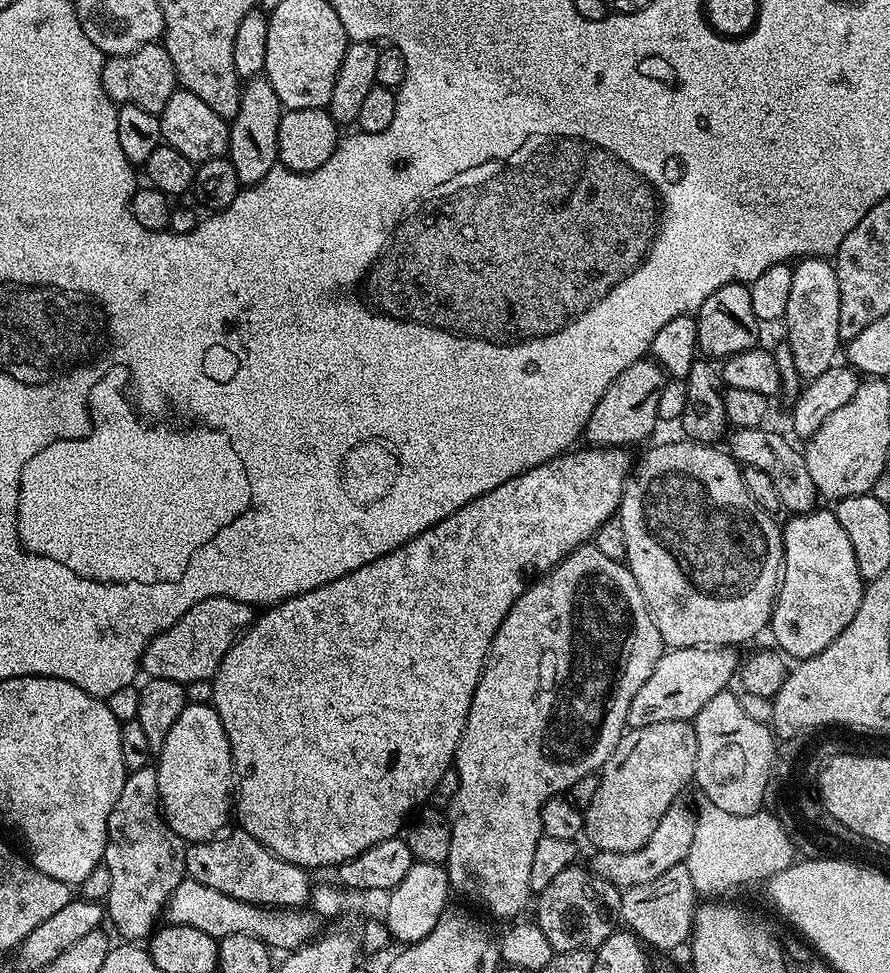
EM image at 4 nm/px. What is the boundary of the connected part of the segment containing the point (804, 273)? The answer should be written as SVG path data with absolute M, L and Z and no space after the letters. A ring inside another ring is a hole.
M819 256L801 259L792 270L790 299L782 321L783 327L788 327L786 342L794 353L794 370L798 370L801 381L818 378L818 374L826 374L826 370L837 363L836 351L842 348L838 334L839 305L838 278L833 261Z

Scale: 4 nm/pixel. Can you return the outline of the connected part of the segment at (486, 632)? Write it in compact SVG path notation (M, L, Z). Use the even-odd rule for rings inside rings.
M583 447L563 452L542 466L534 466L510 478L510 482L502 482L502 486L494 486L494 490L454 510L450 518L442 518L442 522L430 526L390 554L306 594L297 594L281 604L265 607L261 611L264 613L261 616L259 613L253 619L250 627L236 639L234 646L230 646L216 675L211 679L214 686L211 705L216 709L218 718L222 718L222 726L230 742L238 788L240 784L240 797L237 795L234 800L234 816L240 819L239 827L243 831L262 842L262 846L266 846L278 858L305 870L335 869L342 862L362 854L362 850L370 850L370 846L378 846L378 842L386 842L386 838L401 835L409 819L408 812L415 813L429 799L439 779L453 767L478 678L494 642L494 634L498 634L502 618L510 614L510 606L518 602L533 580L562 562L562 558L569 556L575 548L589 543L596 531L619 513L624 484L634 467L634 456L631 456L628 448Z

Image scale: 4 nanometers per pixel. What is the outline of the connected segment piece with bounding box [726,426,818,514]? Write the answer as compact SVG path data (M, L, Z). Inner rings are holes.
M768 426L738 428L731 436L726 448L732 459L741 466L757 468L763 470L765 474L770 474L774 487L778 490L781 509L785 513L810 512L817 507L818 493L814 486L814 478L810 478L810 469L806 466L806 458L799 447L795 448L782 433L771 432Z

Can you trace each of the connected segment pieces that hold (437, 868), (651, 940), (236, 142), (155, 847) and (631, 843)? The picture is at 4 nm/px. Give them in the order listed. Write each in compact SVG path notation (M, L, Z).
M416 860L406 873L406 878L402 878L402 882L398 882L398 886L387 893L388 905L384 908L382 920L389 937L393 941L401 940L399 943L404 946L426 938L426 934L430 934L430 930L434 930L434 926L438 926L438 922L446 915L447 908L444 907L448 904L448 896L450 885L447 867L444 864Z
M685 863L670 866L659 878L620 893L620 919L637 940L652 948L680 948L689 943L696 919L698 893Z
M261 74L251 77L241 87L240 105L238 106L238 114L230 122L230 131L228 134L228 150L227 159L231 160L234 166L234 174L238 174L238 182L241 186L249 184L257 184L262 182L262 178L266 178L266 174L270 174L272 168L278 164L278 122L282 115L282 105L278 94L274 94L274 86L270 86L267 76Z
M149 766L142 770L134 770L128 772L124 777L124 785L122 786L122 794L118 794L118 802L112 807L112 812L108 815L108 841L104 847L104 858L103 863L106 866L106 870L110 870L110 894L106 901L106 916L112 924L116 927L116 932L128 942L144 942L151 937L152 933L156 931L158 927L158 921L161 919L162 913L167 909L168 899L170 894L174 894L174 890L179 884L186 878L184 871L184 850L186 847L185 840L178 834L174 834L174 830L170 830L170 826L164 821L164 813L160 807L160 791L158 790L158 774L156 773L155 767Z
M671 720L654 726L628 728L599 771L597 794L583 809L583 835L586 840L588 836L593 849L626 854L646 846L666 810L681 799L683 792L680 791L693 783L697 754L695 723Z

